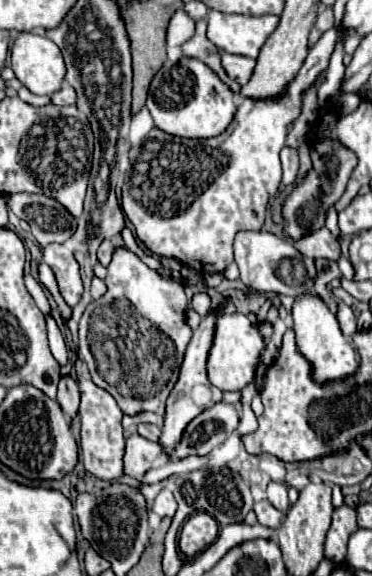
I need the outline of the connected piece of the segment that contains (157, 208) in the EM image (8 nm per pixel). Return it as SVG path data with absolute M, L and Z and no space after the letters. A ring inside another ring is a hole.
M330 28L322 38L310 48L296 80L288 86L286 94L280 100L244 100L226 132L208 140L190 140L170 136L158 128L152 128L146 140L140 146L138 158L132 162L132 170L126 174L122 186L122 210L126 218L134 224L136 236L144 242L144 246L156 256L176 258L182 264L194 268L196 272L224 272L228 264L232 264L232 242L240 230L260 230L264 224L264 212L268 200L276 194L282 178L280 168L280 150L286 146L288 126L300 114L300 92L316 80L316 76L328 68L330 54L334 50L334 42L338 38L338 30Z

